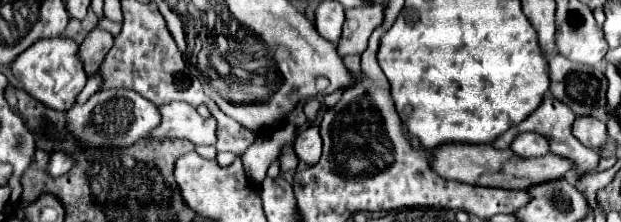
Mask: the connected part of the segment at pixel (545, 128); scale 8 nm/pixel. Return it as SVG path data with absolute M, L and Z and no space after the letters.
M548 91L546 95L544 95L544 99L542 99L542 103L540 103L540 107L532 113L532 115L528 115L528 119L524 119L522 123L518 123L518 125L514 125L514 127L510 127L506 133L502 133L492 145L496 147L496 149L508 149L510 147L510 143L512 143L512 139L518 135L518 133L524 133L524 131L534 131L534 133L540 133L540 135L544 135L546 139L548 139L548 145L550 145L550 151L554 153L554 155L560 155L560 157L566 157L566 159L570 159L572 163L574 163L574 169L578 171L578 173L584 173L584 171L594 171L594 167L598 165L598 161L600 161L600 155L596 153L596 151L592 151L592 149L588 149L588 147L584 147L584 145L580 145L578 141L576 141L576 137L572 135L572 131L570 131L570 127L572 127L572 121L576 119L576 115L574 115L574 111L566 105L566 103L562 103L562 101L558 101L556 97L552 97L552 93Z

